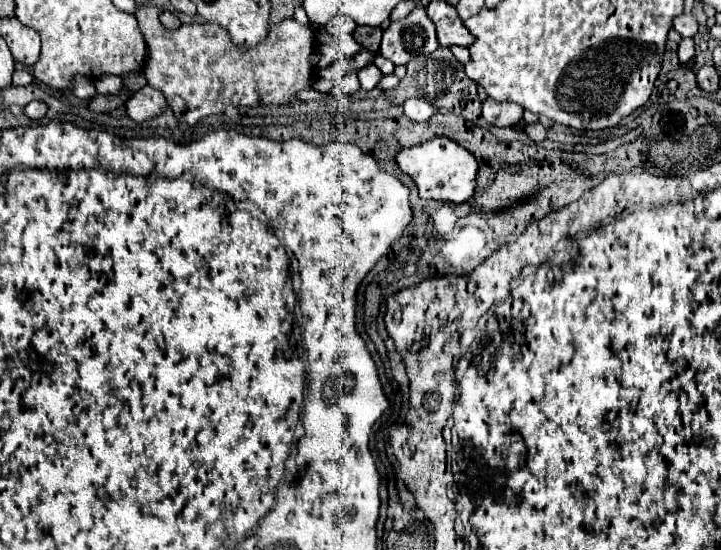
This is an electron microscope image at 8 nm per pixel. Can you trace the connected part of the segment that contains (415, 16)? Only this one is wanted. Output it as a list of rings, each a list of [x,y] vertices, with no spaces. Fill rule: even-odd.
[[[414,7],[404,19],[394,21],[384,29],[380,55],[394,65],[406,65],[418,55],[428,55],[438,47],[436,27],[426,15],[426,7]]]

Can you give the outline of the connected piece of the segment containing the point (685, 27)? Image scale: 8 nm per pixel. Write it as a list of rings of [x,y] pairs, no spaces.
[[[680,13],[680,17],[674,17],[672,25],[682,37],[694,37],[698,33],[698,23],[692,13]]]

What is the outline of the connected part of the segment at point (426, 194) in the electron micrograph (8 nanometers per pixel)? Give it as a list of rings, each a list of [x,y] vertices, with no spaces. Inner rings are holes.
[[[434,137],[420,145],[406,147],[398,151],[396,163],[402,169],[402,173],[412,177],[412,181],[418,187],[420,199],[436,199],[458,205],[468,201],[476,189],[478,161],[474,159],[472,153],[468,153],[464,147],[460,147],[456,141],[448,137]]]

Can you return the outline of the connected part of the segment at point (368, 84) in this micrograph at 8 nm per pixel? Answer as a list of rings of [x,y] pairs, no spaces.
[[[368,65],[368,67],[364,67],[364,69],[358,71],[360,87],[366,89],[366,91],[368,91],[368,89],[374,89],[376,83],[380,81],[380,77],[382,77],[382,73],[380,73],[380,69],[378,69],[376,65]]]

